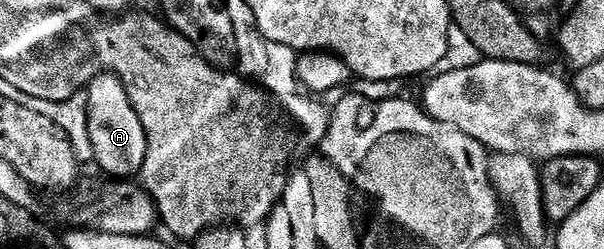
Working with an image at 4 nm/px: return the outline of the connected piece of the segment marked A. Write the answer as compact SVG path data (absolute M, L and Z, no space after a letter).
M102 74L100 76L96 76L92 82L89 84L87 89L87 97L89 96L89 101L85 104L85 128L89 131L89 144L93 147L93 160L98 164L99 167L102 168L103 171L106 172L106 177L109 178L133 178L140 173L141 167L143 166L143 162L147 158L147 134L143 130L143 122L139 122L139 114L135 114L135 106L131 106L131 98L127 94L127 90L123 86L121 82L119 82L119 78L112 74Z

